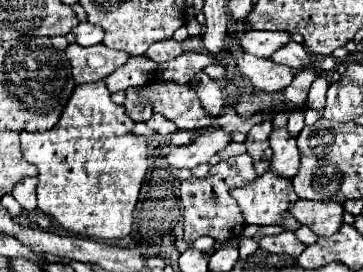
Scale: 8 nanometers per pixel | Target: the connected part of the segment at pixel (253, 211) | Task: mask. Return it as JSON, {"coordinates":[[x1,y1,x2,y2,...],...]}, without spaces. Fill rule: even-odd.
{"coordinates":[[268,170,252,180,252,184,234,188,232,196,240,204,246,224,282,224,294,232,300,224,288,210,290,192,290,178]]}

